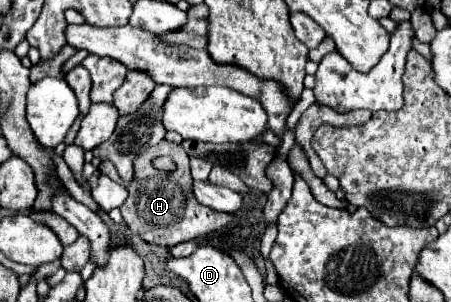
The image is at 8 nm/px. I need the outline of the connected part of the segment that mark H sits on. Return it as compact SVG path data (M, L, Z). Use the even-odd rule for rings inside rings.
M163 139L159 145L147 149L145 153L141 153L135 159L135 181L133 183L123 183L115 165L109 163L109 161L103 161L99 165L99 171L109 175L113 181L121 183L129 191L129 197L125 199L125 203L121 207L123 221L129 225L129 229L133 233L141 235L147 243L173 247L177 243L191 241L191 239L197 239L197 237L205 237L213 231L221 231L235 221L235 215L231 215L231 213L211 211L209 207L203 207L201 203L197 203L195 195L191 195L193 177L191 177L191 167L189 167L189 155L185 153L185 149L181 145L175 145L167 139ZM161 155L169 155L175 161L177 169L175 171L155 169L151 165L151 159L161 157Z

